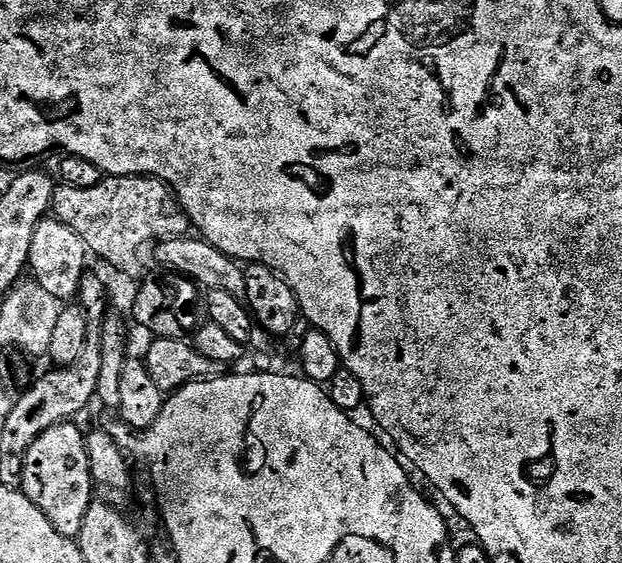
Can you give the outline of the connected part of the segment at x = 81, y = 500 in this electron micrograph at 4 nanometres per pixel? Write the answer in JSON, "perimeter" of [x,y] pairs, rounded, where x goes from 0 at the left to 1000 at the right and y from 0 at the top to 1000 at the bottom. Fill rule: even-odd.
{"perimeter":[[[101,748],[95,755],[79,758],[79,766],[59,773],[59,787],[53,787],[53,794],[47,794],[47,808],[40,815],[34,872],[68,908],[72,922],[79,922],[79,929],[85,929],[85,936],[92,936],[92,943],[98,943],[98,950],[125,956],[130,929],[137,929],[137,908],[143,908],[150,888],[146,867],[150,867],[150,856],[135,764],[127,764],[114,748]]]}

